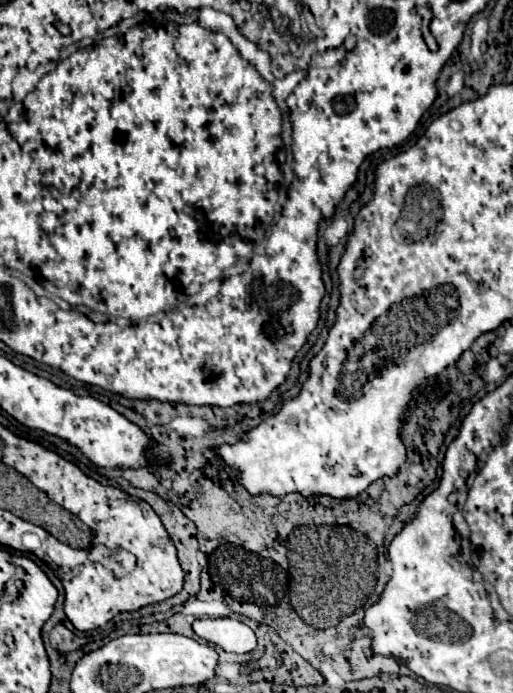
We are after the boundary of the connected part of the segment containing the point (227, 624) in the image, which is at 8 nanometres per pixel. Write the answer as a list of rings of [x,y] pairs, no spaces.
[[[236,618],[198,619],[192,628],[200,638],[226,652],[250,652],[256,646],[254,632]]]

